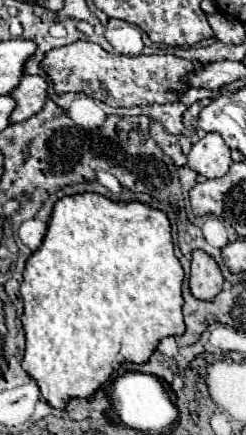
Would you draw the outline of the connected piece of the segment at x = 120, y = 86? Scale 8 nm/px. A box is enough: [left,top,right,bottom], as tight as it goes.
[41,39,201,107]

